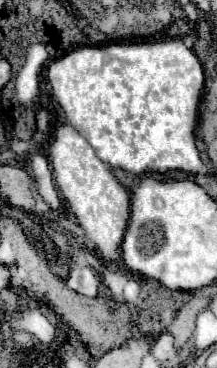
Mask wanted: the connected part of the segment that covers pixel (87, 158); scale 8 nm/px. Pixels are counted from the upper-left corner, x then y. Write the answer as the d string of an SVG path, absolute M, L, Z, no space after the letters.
M60 125L56 129L56 137L50 143L50 165L54 167L56 187L62 191L68 209L76 215L86 237L96 245L104 259L118 263L122 259L120 245L130 221L130 193L120 185L110 167L96 157L88 141L70 125Z

